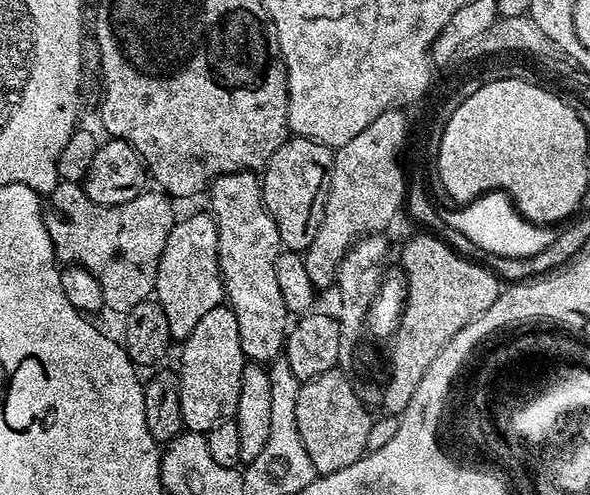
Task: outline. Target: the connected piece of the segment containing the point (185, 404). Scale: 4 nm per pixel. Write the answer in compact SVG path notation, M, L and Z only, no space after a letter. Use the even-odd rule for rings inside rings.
M220 305L205 313L201 321L197 321L197 329L182 340L184 347L183 360L177 366L179 388L181 389L181 417L186 430L206 433L217 429L217 425L230 423L237 413L237 397L241 397L241 373L245 366L241 349L241 333L237 331L237 317L231 312L230 306Z

